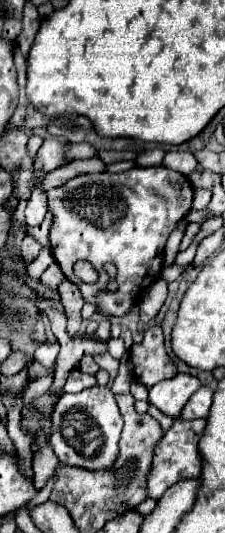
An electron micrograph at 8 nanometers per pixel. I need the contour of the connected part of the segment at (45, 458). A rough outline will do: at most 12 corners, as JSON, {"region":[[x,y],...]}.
{"region":[[41,437],[33,457],[35,485],[41,491],[59,463],[53,449]]}

